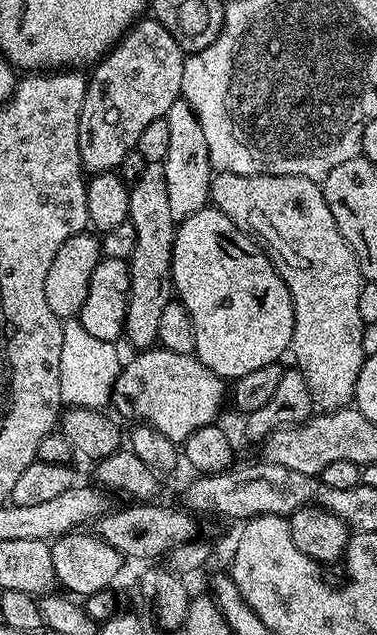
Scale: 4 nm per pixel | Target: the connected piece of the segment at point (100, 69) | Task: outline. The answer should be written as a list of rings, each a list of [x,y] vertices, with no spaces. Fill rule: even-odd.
[[[137,20],[87,78],[88,90],[78,119],[78,151],[85,170],[119,170],[122,159],[135,150],[138,135],[146,131],[146,123],[164,118],[172,104],[181,100],[186,54],[160,21],[144,20]]]

